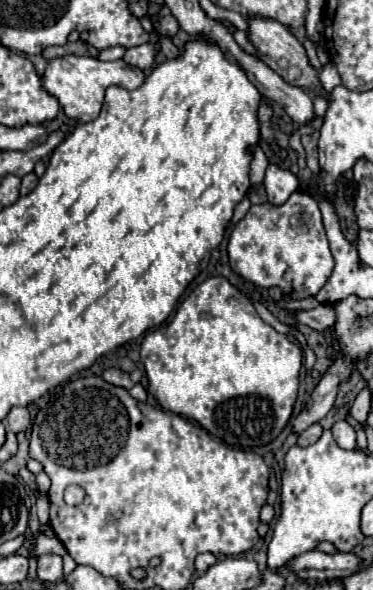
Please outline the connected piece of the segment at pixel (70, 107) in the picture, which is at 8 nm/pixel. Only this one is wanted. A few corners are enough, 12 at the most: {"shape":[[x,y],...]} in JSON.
{"shape":[[53,58],[43,88],[77,122],[99,116],[109,86],[135,90],[123,60]]}

